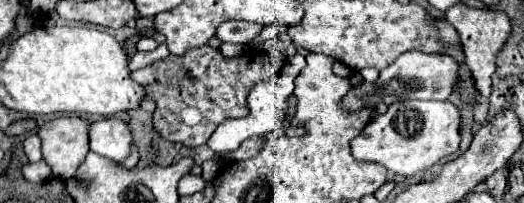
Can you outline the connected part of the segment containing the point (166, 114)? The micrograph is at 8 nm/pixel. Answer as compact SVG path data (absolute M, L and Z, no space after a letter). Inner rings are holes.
M209 45L187 51L181 57L169 55L143 69L133 71L133 81L141 83L149 97L157 103L153 113L155 129L163 139L179 141L185 147L205 145L211 133L229 117L249 115L247 95L251 87L277 73L283 57L265 51L247 51L239 57L223 57L219 49Z

